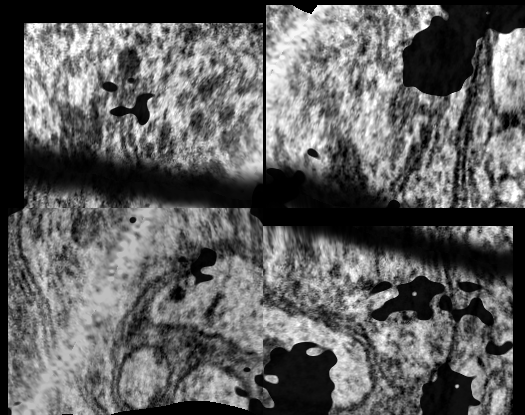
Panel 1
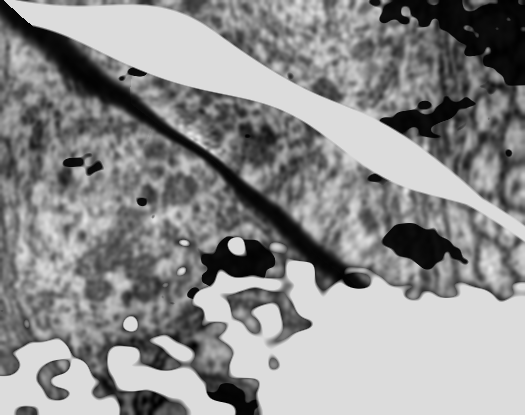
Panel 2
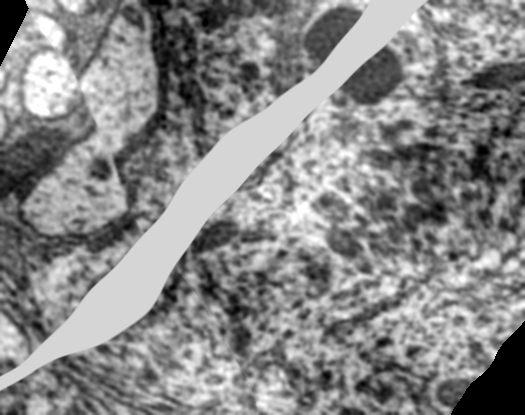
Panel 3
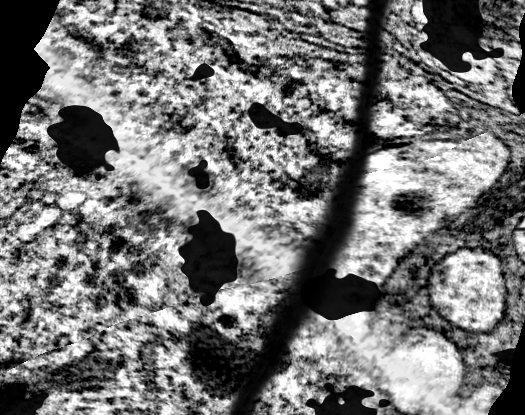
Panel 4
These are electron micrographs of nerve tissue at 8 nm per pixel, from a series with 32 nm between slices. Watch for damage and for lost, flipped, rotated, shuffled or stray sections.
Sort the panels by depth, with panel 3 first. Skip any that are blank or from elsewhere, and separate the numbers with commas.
3, 4, 2, 1

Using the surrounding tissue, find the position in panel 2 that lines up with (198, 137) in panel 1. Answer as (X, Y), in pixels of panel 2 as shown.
(169, 90)

